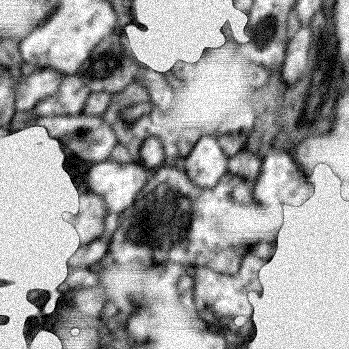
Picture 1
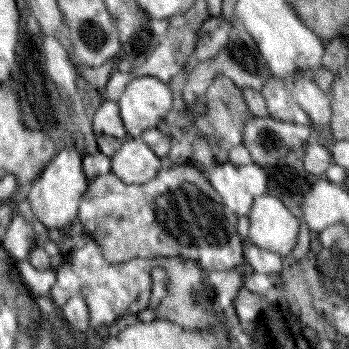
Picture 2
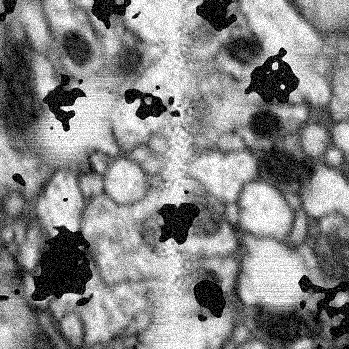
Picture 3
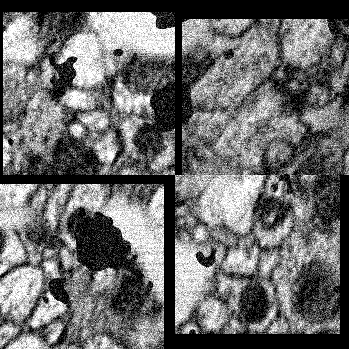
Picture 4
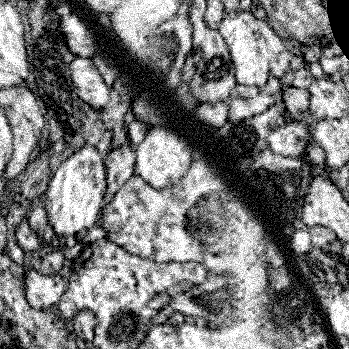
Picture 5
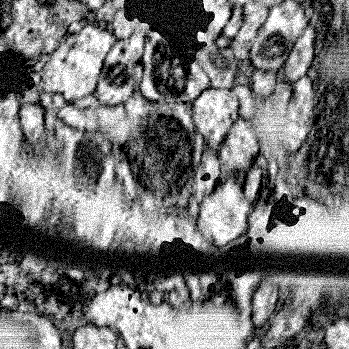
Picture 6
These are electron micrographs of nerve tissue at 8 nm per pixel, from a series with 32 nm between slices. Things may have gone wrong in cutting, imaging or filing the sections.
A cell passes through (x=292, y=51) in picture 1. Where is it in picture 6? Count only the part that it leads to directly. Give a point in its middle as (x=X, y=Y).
(x=299, y=115)

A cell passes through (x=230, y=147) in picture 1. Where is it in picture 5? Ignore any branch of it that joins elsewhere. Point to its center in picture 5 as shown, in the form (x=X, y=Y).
(x=137, y=132)

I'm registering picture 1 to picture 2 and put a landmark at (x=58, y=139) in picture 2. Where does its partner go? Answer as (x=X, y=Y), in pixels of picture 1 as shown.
(x=292, y=143)

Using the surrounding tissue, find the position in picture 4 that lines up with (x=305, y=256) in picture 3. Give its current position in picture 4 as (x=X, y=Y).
(x=39, y=101)

